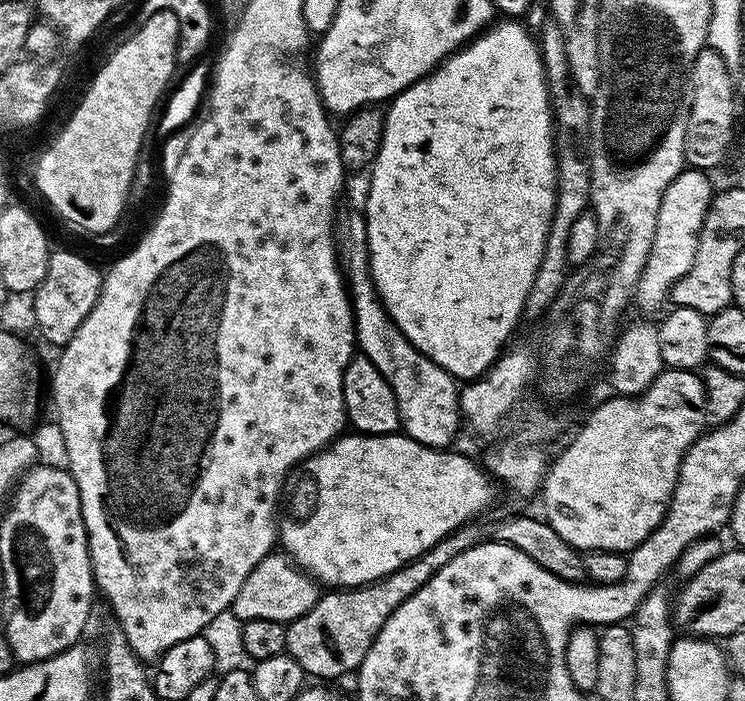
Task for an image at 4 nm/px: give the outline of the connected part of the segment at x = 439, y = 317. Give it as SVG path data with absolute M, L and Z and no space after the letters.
M512 18L501 21L501 24L493 23L459 52L453 52L431 74L392 97L384 116L380 149L370 167L372 181L368 184L368 201L362 207L364 225L368 231L368 266L376 283L380 303L398 330L402 330L402 334L417 350L460 382L471 382L484 375L505 351L504 343L511 338L516 323L524 316L524 303L530 294L530 286L534 286L534 274L538 274L538 262L542 262L542 250L546 250L546 238L556 209L556 142L552 97L548 94L548 79L544 64L540 61L540 49L533 33L531 36L520 22Z

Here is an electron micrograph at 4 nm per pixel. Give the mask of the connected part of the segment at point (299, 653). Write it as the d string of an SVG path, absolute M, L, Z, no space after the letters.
M467 524L456 529L418 559L373 584L323 593L315 606L285 627L285 653L302 666L305 675L324 678L326 682L357 671L372 648L381 626L388 623L389 617L402 601L415 594L447 562L485 539L484 530L478 525Z

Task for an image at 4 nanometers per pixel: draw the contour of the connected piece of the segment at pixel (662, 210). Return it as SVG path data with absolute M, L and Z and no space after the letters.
M685 167L666 186L666 194L662 194L662 206L658 206L658 226L654 230L654 242L650 246L650 254L646 258L646 266L636 283L634 297L635 307L640 307L644 314L656 312L670 300L672 287L694 266L694 254L698 254L698 238L712 204L714 187L708 181L709 173L699 168Z

